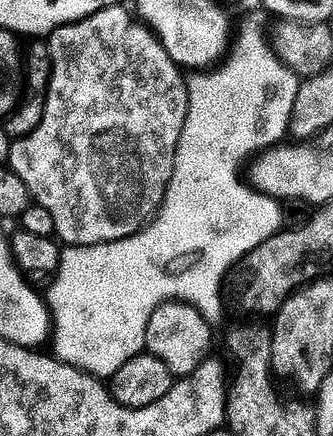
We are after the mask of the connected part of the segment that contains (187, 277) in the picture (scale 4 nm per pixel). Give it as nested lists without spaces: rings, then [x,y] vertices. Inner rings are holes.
[[[245,24],[235,36],[227,59],[212,70],[188,77],[189,113],[179,138],[173,177],[163,206],[152,224],[131,238],[110,244],[79,248],[69,246],[61,253],[59,274],[47,289],[47,303],[53,317],[51,348],[58,360],[98,378],[108,378],[131,358],[146,351],[147,322],[159,306],[171,300],[195,306],[214,326],[225,320],[221,287],[237,265],[263,242],[282,231],[281,208],[276,199],[265,196],[241,181],[241,167],[278,147],[286,139],[302,81],[280,60],[274,45],[253,24]]]

